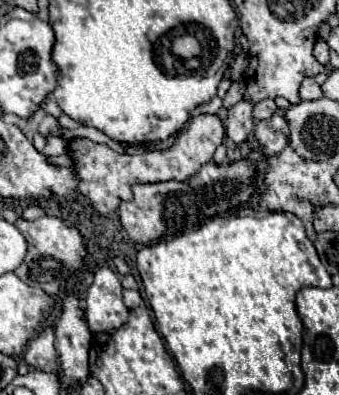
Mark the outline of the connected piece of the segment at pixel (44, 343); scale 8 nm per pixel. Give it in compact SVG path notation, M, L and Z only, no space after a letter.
M49 325L35 339L29 341L29 347L25 349L25 363L45 373L53 373L57 369L57 355L53 343L55 343L55 335L53 335L53 327Z

